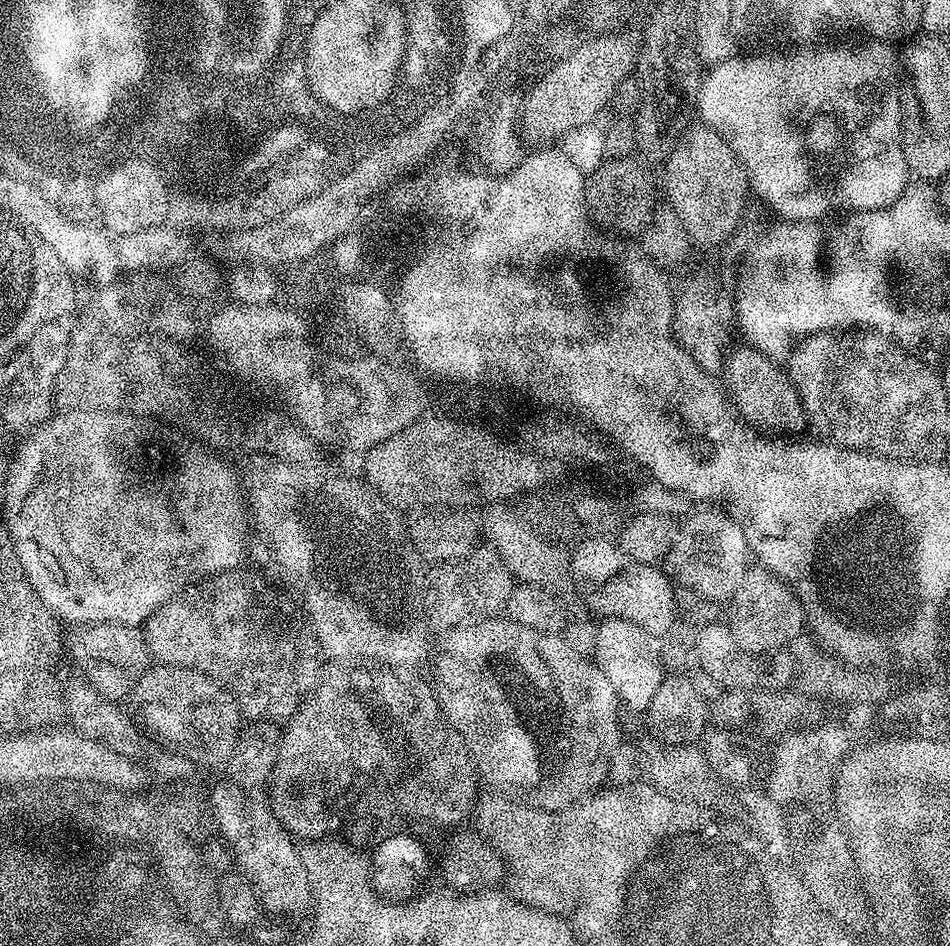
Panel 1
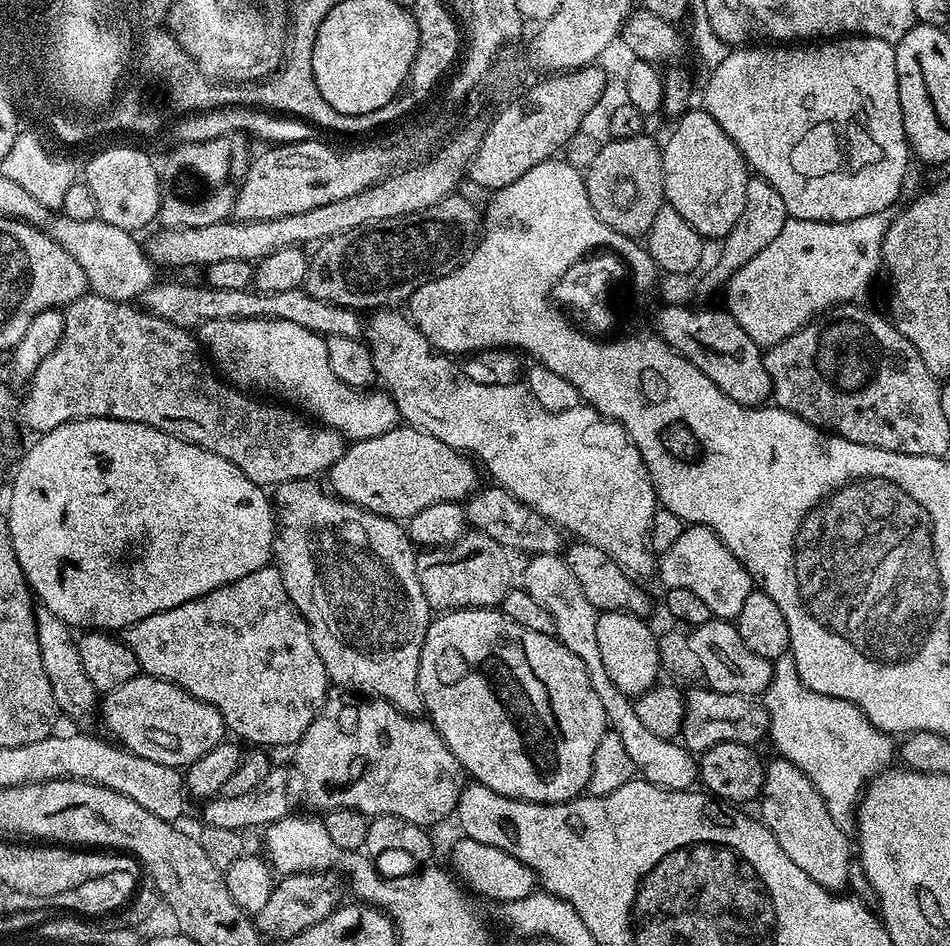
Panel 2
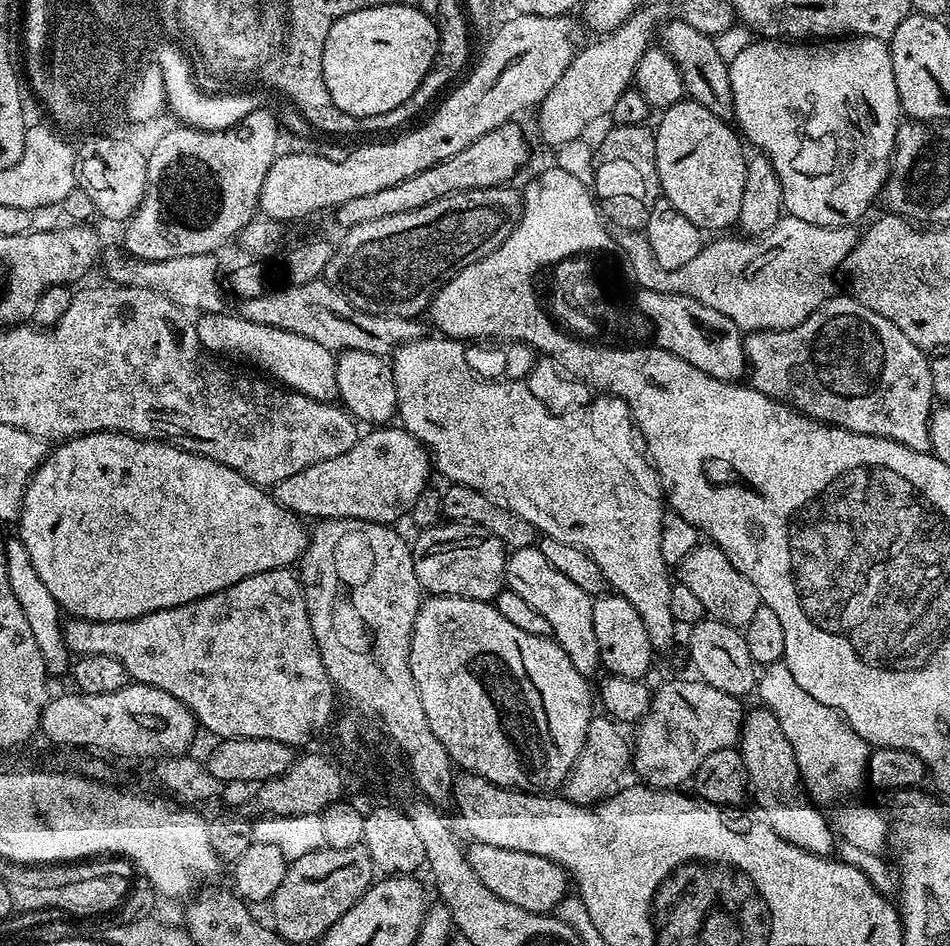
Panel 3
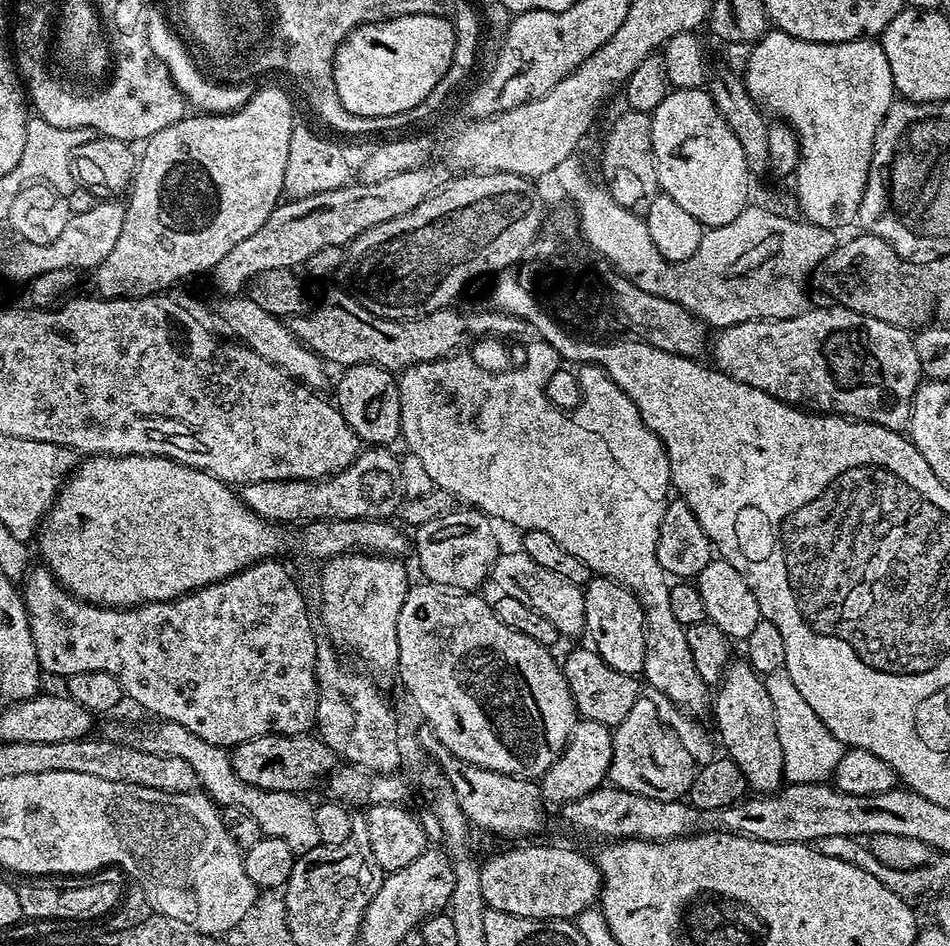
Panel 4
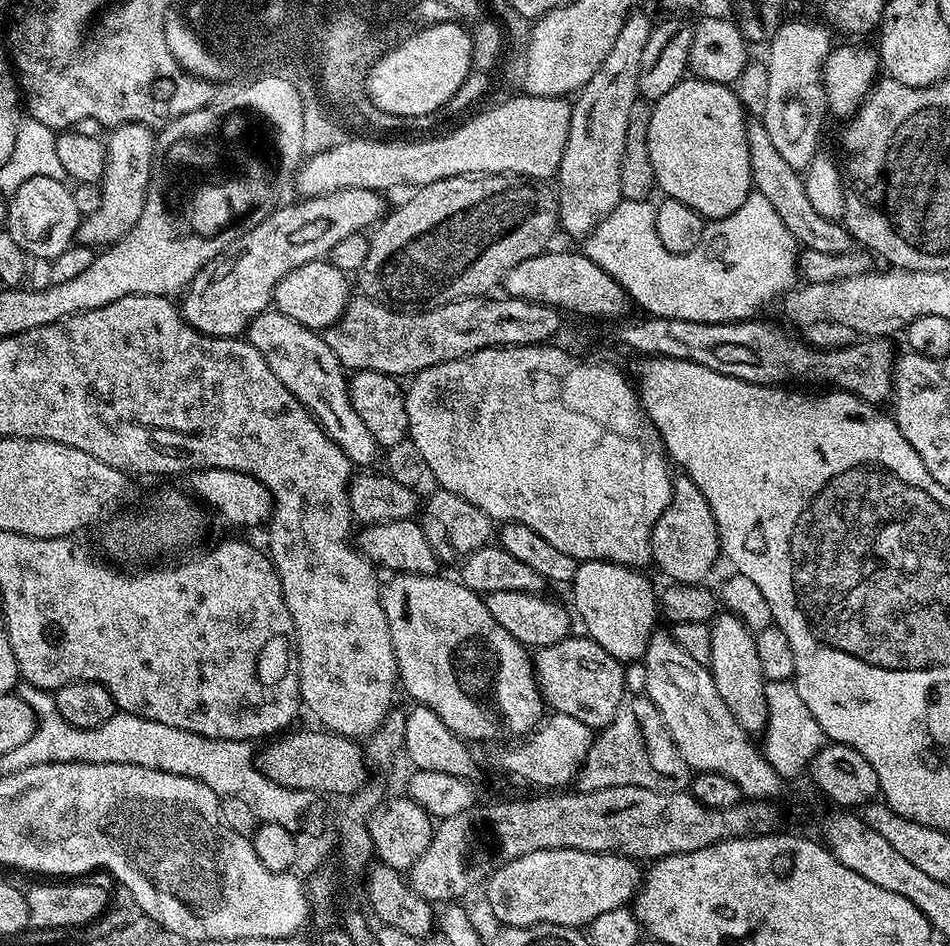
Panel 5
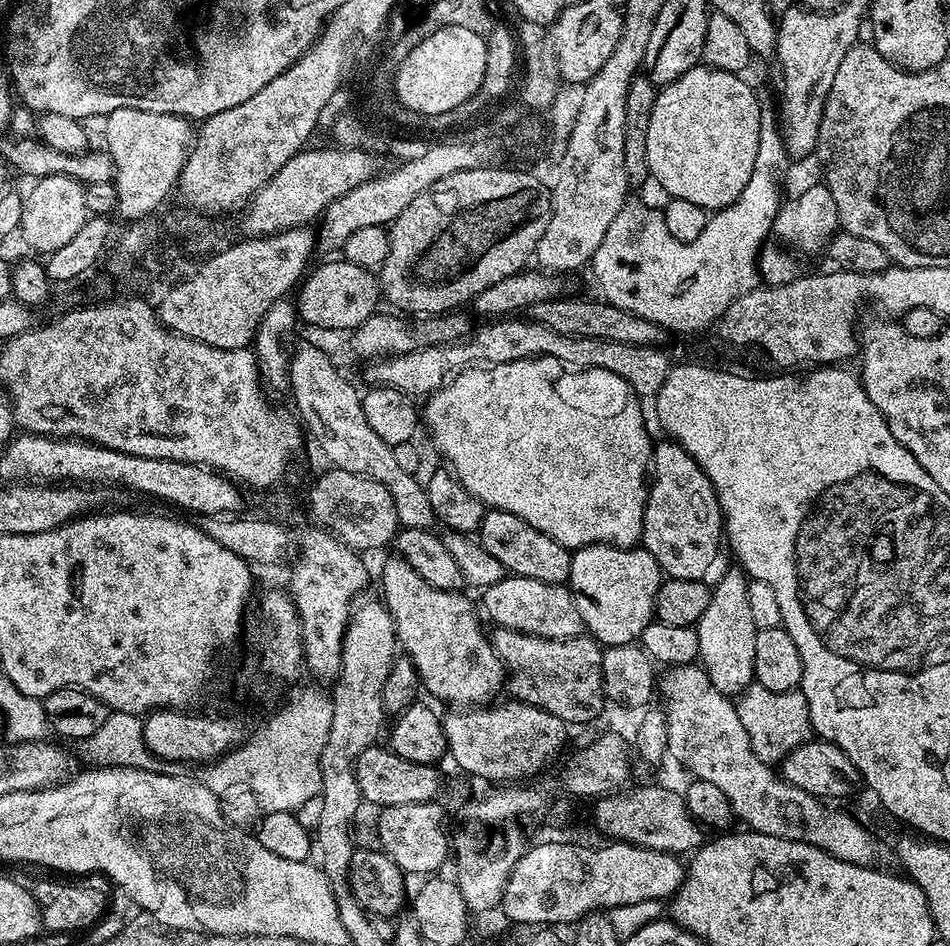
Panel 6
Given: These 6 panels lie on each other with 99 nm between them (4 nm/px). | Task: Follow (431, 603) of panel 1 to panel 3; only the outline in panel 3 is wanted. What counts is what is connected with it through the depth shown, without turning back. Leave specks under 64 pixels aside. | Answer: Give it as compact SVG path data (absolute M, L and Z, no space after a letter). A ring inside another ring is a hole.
M441 522L423 529L419 535L411 541L412 561L414 574L425 593L492 602L505 588L506 545L482 526Z

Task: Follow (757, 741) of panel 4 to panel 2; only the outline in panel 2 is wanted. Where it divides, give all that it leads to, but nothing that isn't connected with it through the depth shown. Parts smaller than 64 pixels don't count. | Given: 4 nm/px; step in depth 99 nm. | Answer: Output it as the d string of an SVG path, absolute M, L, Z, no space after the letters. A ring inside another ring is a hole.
M783 758L775 759L772 761L769 759L764 765L764 785L758 800L758 805L760 804L759 819L774 834L778 846L782 846L782 850L786 850L787 856L804 873L810 874L810 878L814 878L814 882L818 882L818 886L829 890L847 889L844 887L848 884L848 875L851 874L852 868L854 872L854 848L853 845L852 848L848 845L849 833L841 830L840 826L834 822L834 818L830 818L830 810L826 810L826 802L822 802L818 790L814 790L814 786L810 782L810 778L806 778L806 774L802 774L802 770L798 770L798 766L794 766L794 762Z

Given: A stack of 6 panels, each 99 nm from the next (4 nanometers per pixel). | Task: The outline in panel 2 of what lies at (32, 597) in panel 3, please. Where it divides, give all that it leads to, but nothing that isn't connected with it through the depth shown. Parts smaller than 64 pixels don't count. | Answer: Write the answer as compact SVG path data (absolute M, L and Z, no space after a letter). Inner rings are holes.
M43 606L36 608L36 629L38 630L39 652L42 666L50 681L51 690L59 713L76 720L82 720L98 706L98 689L90 682L85 667L82 666L81 652L73 629L51 614Z

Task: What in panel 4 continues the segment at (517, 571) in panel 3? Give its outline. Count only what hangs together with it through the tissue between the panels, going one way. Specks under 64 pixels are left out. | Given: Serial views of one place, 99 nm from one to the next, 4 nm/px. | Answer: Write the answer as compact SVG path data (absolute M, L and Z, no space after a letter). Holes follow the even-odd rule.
M522 550L516 552L501 551L492 567L490 584L501 596L518 598L518 602L530 606L530 610L538 610L560 631L561 637L581 635L586 622L586 602L584 588L570 582L570 578L562 578L562 574L554 574L554 570L546 570L546 566L538 566L530 554Z

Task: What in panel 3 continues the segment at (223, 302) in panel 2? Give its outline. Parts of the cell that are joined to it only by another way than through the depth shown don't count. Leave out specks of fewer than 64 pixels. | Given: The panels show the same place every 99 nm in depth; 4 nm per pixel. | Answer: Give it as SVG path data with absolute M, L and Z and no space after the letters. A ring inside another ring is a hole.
M321 278L314 282L301 284L289 283L288 288L265 290L258 298L240 300L239 315L258 326L270 326L274 330L286 330L290 334L298 334L302 338L310 338L318 342L318 346L326 346L334 354L346 350L364 350L370 354L384 356L391 354L401 344L418 340L425 335L416 318L406 316L375 316L369 312L358 310L334 286Z

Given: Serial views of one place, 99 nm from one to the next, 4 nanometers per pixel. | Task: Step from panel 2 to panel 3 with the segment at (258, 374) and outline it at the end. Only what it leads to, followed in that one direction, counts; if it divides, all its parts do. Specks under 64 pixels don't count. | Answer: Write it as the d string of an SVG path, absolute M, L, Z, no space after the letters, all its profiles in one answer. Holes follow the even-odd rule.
M222 311L206 312L195 317L198 342L205 352L217 357L233 356L236 360L245 360L246 363L261 368L256 370L267 374L285 389L300 392L311 400L332 402L337 399L336 356L326 350L326 346L318 346L318 342L290 334L286 330L258 326L239 314L228 315L227 311Z

